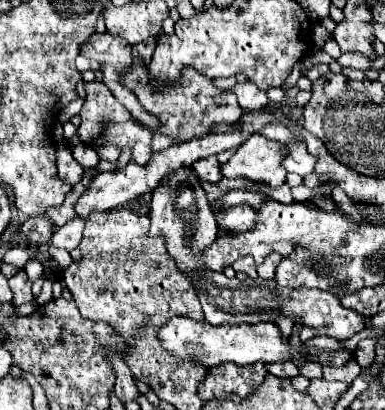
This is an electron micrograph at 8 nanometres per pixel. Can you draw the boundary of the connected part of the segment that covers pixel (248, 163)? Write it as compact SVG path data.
M253 134L245 144L237 148L231 160L221 166L225 178L249 178L253 182L267 182L281 186L287 170L283 168L283 156L287 156L285 144L269 140L261 134Z

